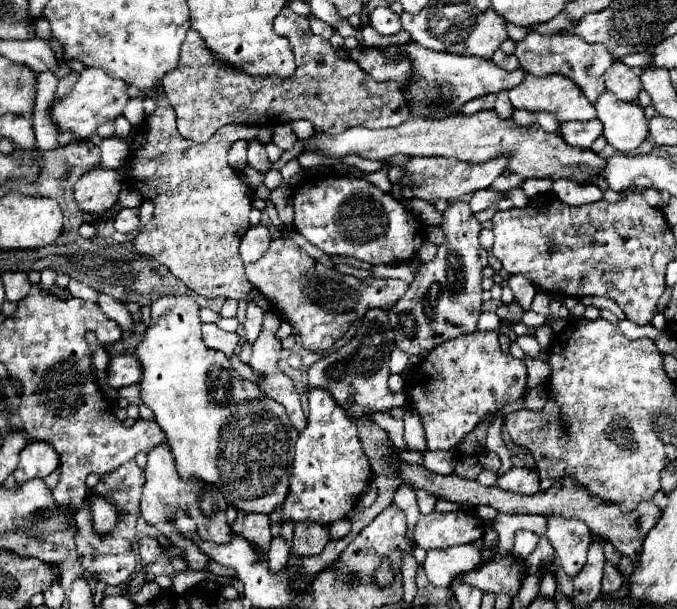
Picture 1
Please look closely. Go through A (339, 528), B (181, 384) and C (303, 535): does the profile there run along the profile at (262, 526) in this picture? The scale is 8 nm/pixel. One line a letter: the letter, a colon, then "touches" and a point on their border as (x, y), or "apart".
A: apart
B: touches (253, 512)
C: apart

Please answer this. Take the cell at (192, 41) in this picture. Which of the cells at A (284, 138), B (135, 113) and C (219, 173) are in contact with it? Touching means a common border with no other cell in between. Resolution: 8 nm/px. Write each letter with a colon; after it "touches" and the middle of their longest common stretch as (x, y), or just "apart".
A: touches (280, 124)
B: apart
C: touches (194, 140)

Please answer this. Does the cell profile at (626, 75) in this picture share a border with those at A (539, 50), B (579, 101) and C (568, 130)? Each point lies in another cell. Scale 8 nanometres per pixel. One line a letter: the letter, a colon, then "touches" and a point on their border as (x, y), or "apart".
A: touches (604, 73)
B: apart
C: apart

